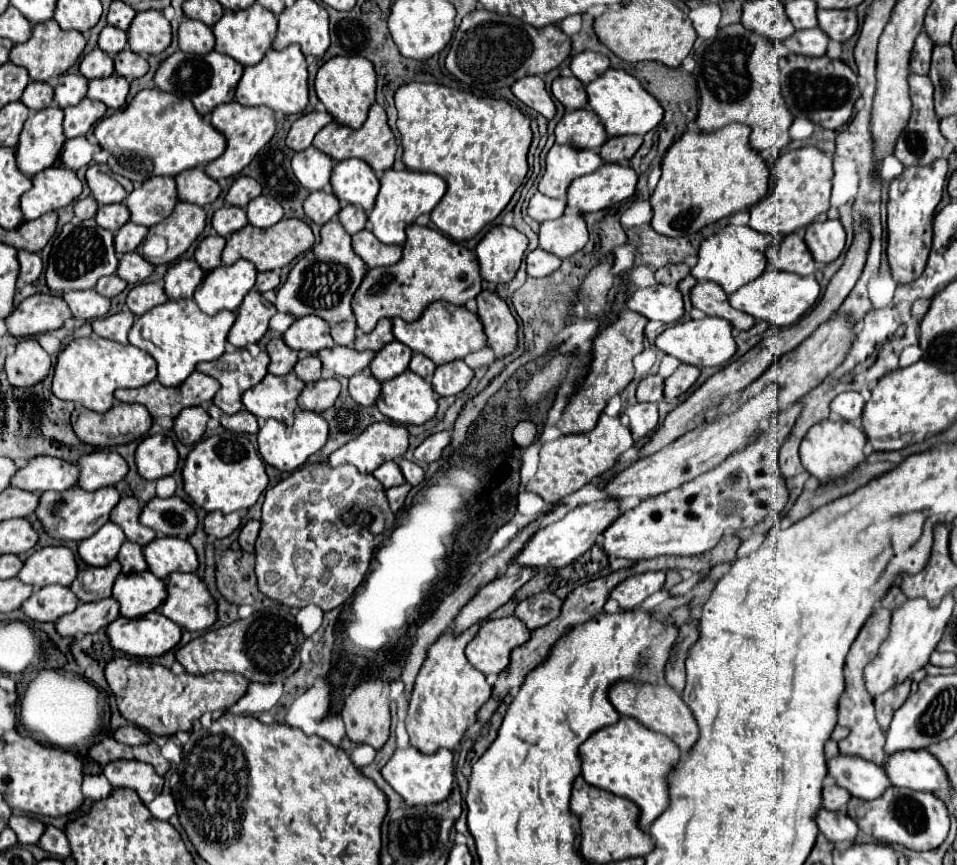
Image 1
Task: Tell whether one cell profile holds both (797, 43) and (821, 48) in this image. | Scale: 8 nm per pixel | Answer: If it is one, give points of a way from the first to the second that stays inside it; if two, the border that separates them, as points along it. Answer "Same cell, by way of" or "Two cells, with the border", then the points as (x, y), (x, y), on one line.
Same cell, by way of (806, 49)

